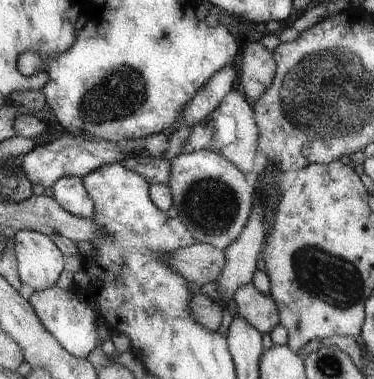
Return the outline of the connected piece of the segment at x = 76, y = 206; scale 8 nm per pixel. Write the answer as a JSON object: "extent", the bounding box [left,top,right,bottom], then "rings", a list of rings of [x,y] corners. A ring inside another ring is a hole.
{"extent":[50,176,95,218],"rings":[[[65,176],[59,178],[50,188],[53,191],[53,198],[69,214],[87,218],[93,216],[95,203],[91,200],[82,178]]]}

